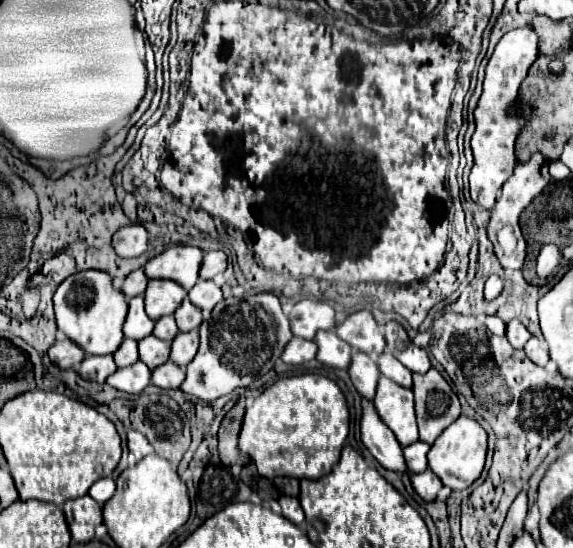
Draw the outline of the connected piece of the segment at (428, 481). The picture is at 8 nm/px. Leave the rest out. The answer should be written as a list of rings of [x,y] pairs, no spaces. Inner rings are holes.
[[[422,471],[422,473],[410,473],[410,481],[414,491],[424,499],[424,501],[434,501],[436,493],[442,489],[442,481],[430,471]]]

